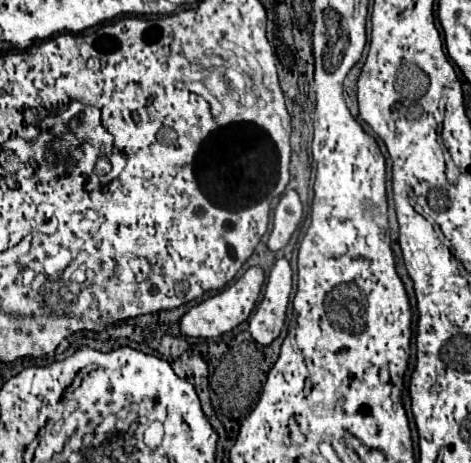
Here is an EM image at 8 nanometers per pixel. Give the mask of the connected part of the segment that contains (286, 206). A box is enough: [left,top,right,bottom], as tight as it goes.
[267,190,303,250]

